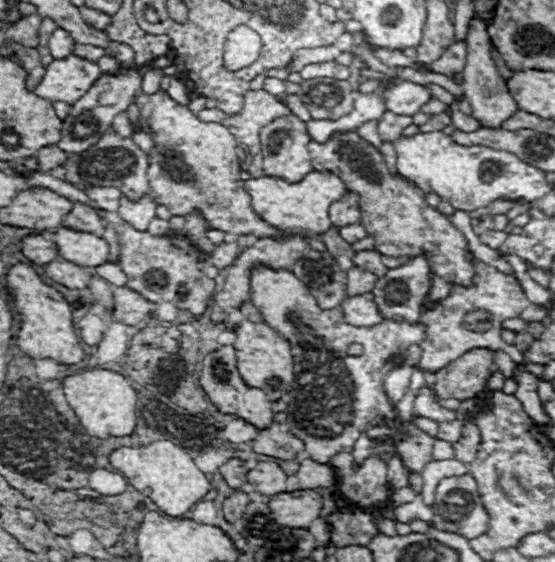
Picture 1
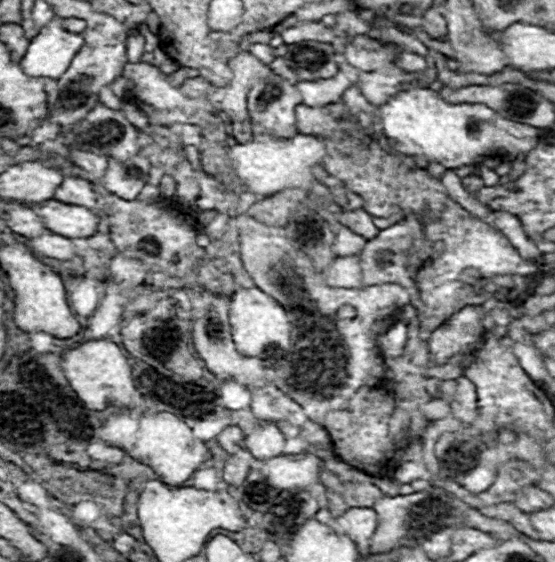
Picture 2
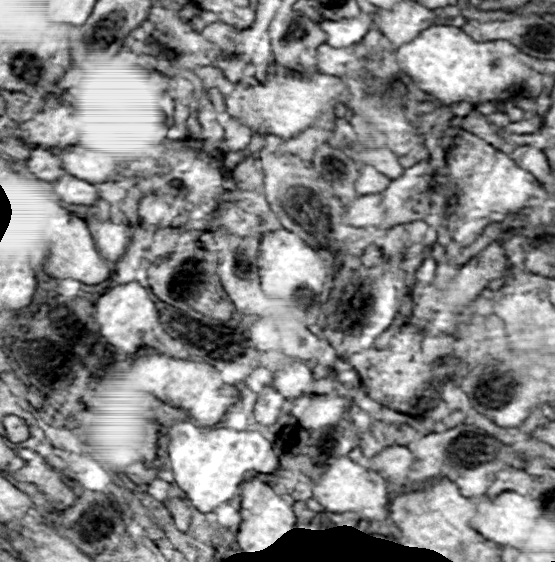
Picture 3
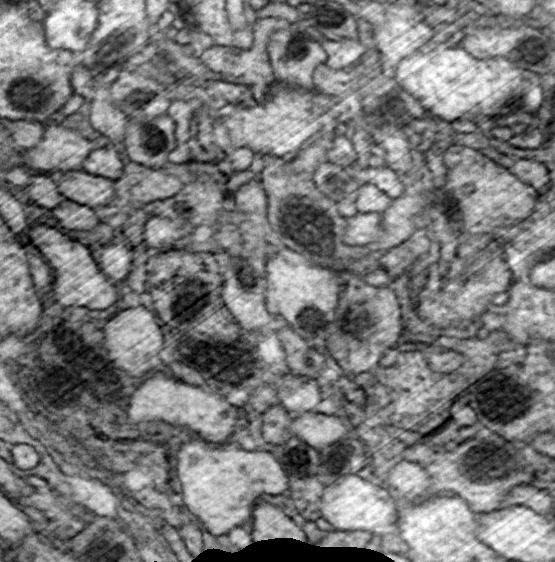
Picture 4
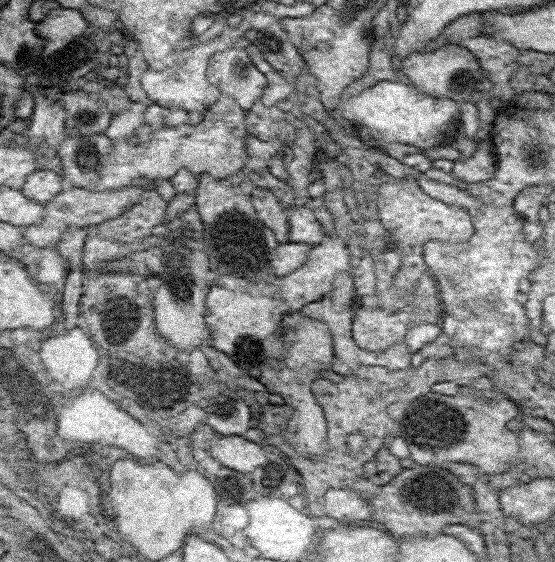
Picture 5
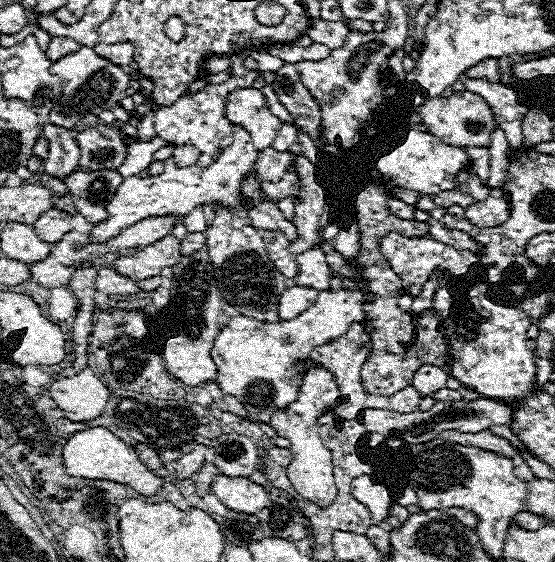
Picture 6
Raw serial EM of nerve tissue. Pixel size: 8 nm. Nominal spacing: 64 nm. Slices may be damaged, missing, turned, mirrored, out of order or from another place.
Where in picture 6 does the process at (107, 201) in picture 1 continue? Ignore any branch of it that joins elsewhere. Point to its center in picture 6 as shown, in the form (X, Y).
(63, 159)

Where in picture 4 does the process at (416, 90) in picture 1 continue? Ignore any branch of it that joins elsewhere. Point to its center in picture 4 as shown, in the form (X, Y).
(370, 11)

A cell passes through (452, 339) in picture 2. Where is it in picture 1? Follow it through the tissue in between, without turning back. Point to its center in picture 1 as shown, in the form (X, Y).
(463, 380)

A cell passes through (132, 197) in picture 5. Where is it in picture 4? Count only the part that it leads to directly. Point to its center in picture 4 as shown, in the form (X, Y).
(133, 190)

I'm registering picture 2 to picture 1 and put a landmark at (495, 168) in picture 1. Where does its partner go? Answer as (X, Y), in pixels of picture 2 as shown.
(482, 125)

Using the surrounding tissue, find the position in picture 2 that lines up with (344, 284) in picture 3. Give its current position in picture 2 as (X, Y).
(316, 344)

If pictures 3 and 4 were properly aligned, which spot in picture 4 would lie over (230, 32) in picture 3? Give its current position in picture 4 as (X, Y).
(229, 54)

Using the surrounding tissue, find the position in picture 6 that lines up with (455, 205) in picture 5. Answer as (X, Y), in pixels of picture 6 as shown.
(466, 252)

